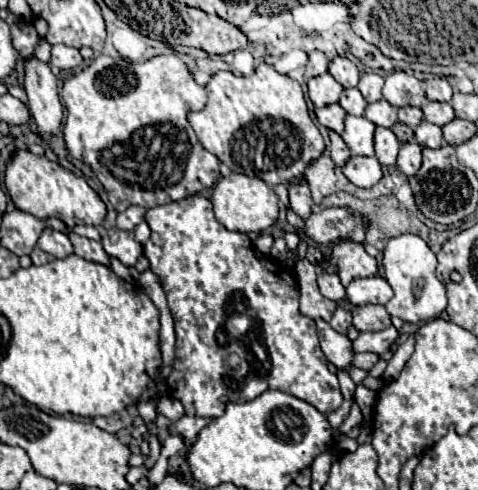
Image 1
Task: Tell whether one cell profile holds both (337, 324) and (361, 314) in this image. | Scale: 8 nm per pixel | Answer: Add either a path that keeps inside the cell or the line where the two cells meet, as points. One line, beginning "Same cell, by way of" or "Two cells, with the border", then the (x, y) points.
Two cells, with the border (337, 306), (345, 307), (348, 311), (350, 311), (350, 313), (352, 314), (353, 325)

